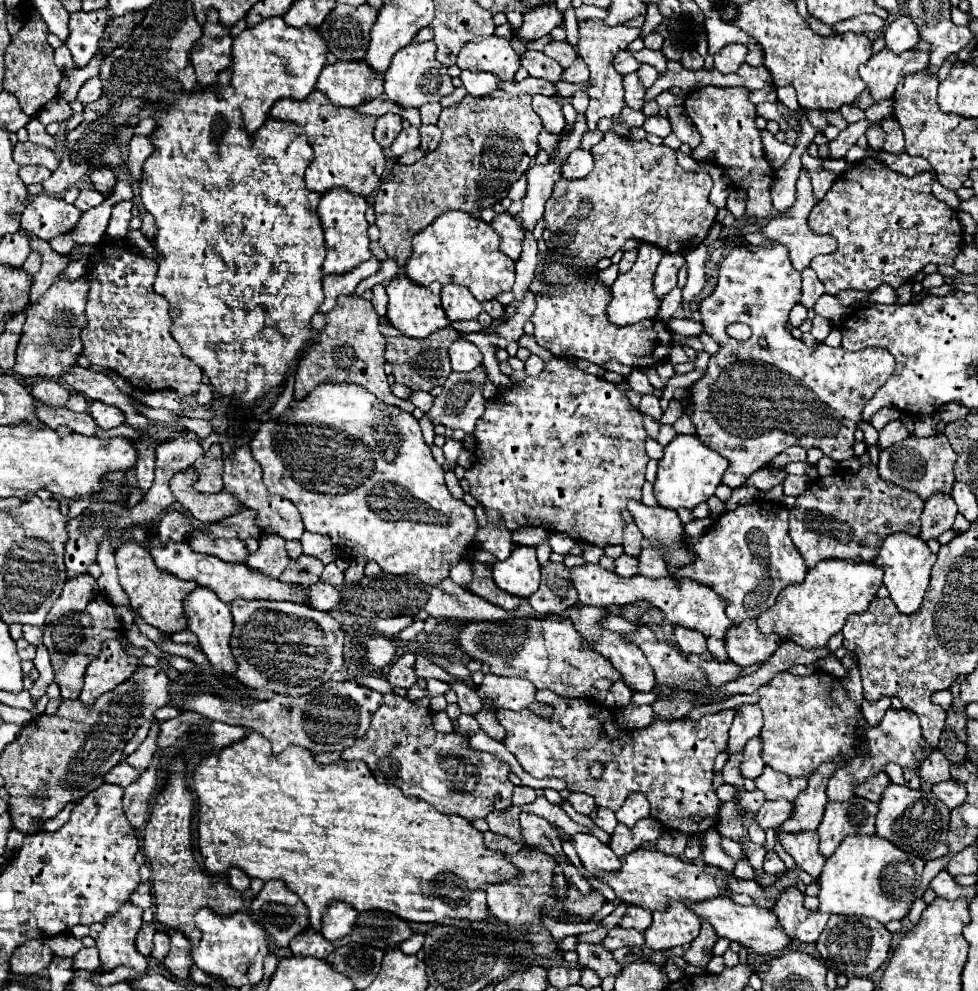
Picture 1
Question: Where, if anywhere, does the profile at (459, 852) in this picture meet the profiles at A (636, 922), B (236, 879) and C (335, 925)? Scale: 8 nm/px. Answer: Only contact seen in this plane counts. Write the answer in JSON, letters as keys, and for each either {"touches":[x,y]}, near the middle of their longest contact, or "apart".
{"A":"apart","B":{"touches":[240,870]},"C":{"touches":[336,901]}}

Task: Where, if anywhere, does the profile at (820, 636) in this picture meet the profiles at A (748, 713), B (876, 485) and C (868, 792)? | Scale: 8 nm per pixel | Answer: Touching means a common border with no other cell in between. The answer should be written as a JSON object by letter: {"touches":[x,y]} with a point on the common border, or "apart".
{"A":"apart","B":{"touches":[840,558]},"C":"apart"}

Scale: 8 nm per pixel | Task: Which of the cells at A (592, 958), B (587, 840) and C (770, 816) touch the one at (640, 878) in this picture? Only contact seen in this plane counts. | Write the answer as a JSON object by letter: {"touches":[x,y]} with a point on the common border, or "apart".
{"A":"apart","B":{"touches":[613,871]},"C":"apart"}

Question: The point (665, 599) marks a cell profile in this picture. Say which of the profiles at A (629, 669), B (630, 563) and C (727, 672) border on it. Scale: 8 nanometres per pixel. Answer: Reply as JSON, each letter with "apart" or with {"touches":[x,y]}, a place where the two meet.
{"A":{"touches":[594,605]},"B":{"touches":[625,577]},"C":{"touches":[720,660]}}

